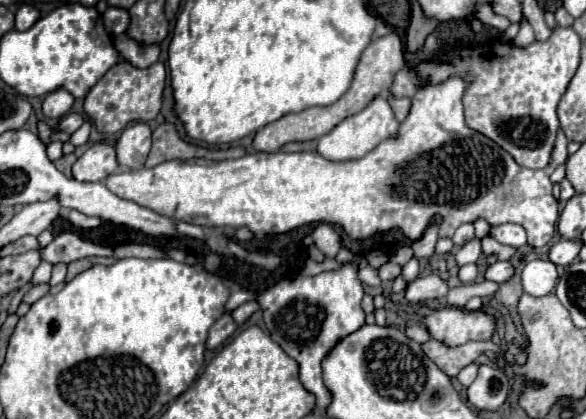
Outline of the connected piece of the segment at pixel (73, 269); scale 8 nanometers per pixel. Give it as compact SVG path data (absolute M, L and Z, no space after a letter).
M84 257L84 259L78 259L78 261L74 261L74 263L68 265L68 277L66 277L66 281L74 279L78 273L82 273L82 271L86 271L92 265L98 265L98 263L112 265L112 263L116 263L116 259L114 257Z

